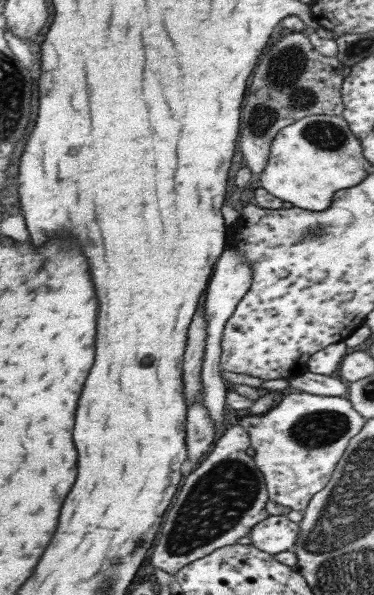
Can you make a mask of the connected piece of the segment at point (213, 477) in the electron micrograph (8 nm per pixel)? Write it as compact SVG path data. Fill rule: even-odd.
M238 423L229 427L215 443L212 452L206 455L206 459L193 468L193 474L185 480L185 486L181 488L163 524L159 544L155 546L155 552L151 556L151 565L154 568L176 576L177 572L195 560L215 553L221 548L235 545L240 538L250 537L255 526L269 518L269 512L265 510L267 502L271 499L266 476L261 472L254 457L247 454L247 450L252 446L250 433L244 425Z

